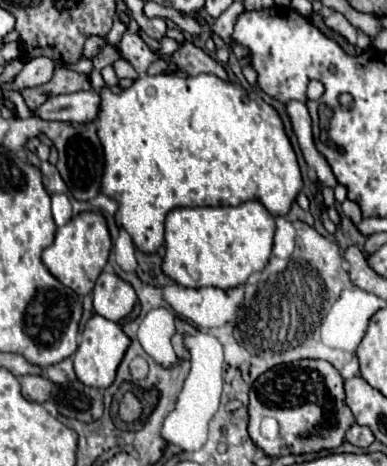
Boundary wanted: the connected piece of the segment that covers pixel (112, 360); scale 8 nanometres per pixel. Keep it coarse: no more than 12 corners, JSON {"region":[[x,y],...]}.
{"region":[[94,314],[72,356],[78,380],[114,382],[128,336]]}

